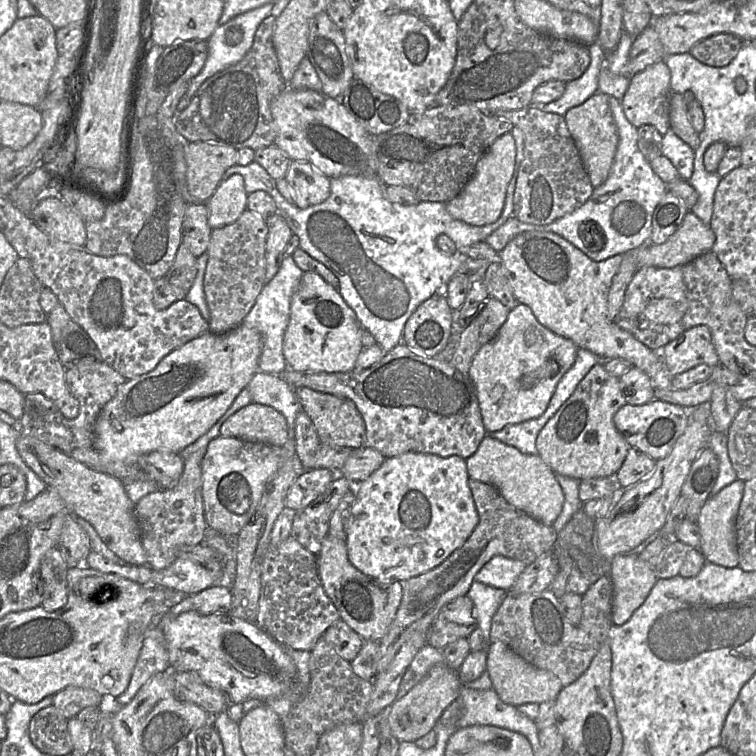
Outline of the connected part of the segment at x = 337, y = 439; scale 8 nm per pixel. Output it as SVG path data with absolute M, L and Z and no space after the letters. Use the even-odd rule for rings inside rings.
M296 387L294 390L301 409L307 413L314 425L320 443L350 449L365 445L364 422L352 401L308 387Z

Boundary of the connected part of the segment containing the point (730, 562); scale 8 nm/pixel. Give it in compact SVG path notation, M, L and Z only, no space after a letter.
M737 479L721 489L716 495L710 496L703 505L696 524L699 528L701 539L699 551L706 562L725 568L738 566L736 518L743 497L744 486L745 481Z

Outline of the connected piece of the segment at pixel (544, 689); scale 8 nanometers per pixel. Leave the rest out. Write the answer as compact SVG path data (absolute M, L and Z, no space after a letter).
M491 641L487 647L486 671L491 679L492 688L498 697L504 703L513 706L555 701L563 687L559 678L552 672L533 666L500 641Z

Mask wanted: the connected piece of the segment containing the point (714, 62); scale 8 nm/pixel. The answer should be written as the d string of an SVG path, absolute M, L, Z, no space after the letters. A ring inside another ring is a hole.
M718 33L696 43L690 54L711 67L725 67L738 54L745 42L729 33Z

